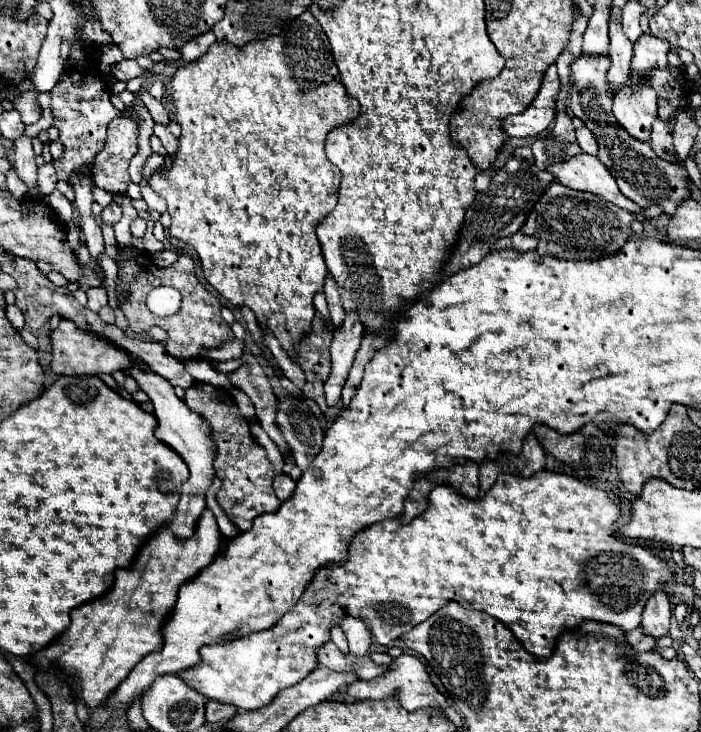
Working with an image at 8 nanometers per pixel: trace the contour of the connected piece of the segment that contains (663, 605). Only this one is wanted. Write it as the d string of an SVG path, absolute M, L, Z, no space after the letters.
M655 592L643 610L643 630L653 638L661 638L669 634L669 620L671 620L671 598L665 592Z

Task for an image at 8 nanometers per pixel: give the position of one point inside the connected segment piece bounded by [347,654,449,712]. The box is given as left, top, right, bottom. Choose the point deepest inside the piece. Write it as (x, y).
(407, 676)

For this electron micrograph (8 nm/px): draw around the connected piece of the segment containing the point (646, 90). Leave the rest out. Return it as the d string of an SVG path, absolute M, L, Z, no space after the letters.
M633 78L619 96L613 98L613 114L617 124L623 126L631 136L639 140L649 140L651 124L657 116L657 92L651 86Z

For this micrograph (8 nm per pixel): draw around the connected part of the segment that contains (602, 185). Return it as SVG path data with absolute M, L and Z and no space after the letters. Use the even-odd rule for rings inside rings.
M577 154L573 158L569 158L567 162L559 162L559 164L549 164L545 166L547 172L551 172L561 184L579 190L579 192L591 192L597 196L603 196L605 200L623 206L629 212L641 212L641 208L631 202L629 198L625 198L619 188L615 178L611 176L611 172L605 168L605 164L591 154Z

